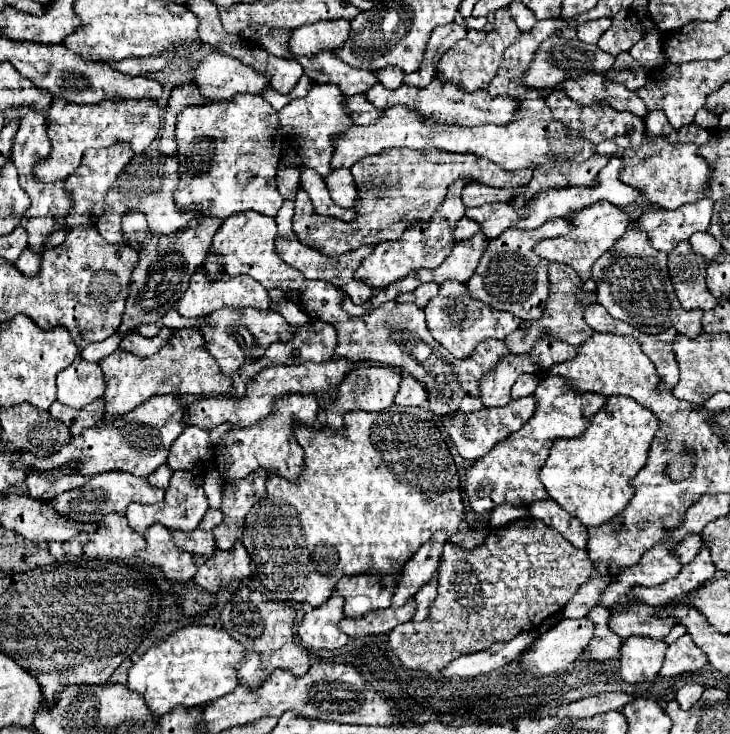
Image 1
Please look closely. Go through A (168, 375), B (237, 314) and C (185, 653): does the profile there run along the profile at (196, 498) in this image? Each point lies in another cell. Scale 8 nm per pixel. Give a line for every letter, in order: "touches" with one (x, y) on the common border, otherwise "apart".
A: apart
B: apart
C: apart

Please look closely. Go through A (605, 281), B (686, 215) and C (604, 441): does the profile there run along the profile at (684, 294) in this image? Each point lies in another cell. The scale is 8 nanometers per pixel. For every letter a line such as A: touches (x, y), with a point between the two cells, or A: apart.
A: touches (674, 289)
B: touches (676, 244)
C: apart

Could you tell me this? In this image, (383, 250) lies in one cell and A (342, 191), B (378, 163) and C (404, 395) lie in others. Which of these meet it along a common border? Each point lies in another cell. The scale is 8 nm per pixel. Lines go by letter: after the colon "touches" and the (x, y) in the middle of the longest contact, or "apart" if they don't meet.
A: apart
B: touches (424, 220)
C: apart

